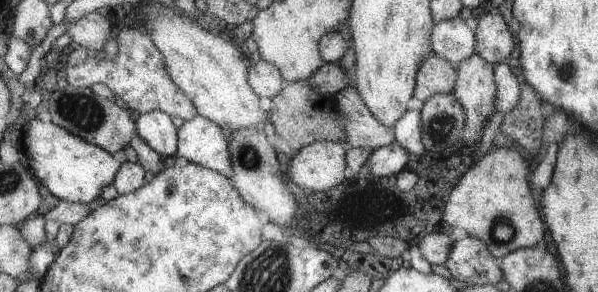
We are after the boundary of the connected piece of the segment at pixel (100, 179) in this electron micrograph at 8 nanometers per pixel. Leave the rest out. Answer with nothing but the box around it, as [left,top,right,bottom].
[21,119,122,204]

